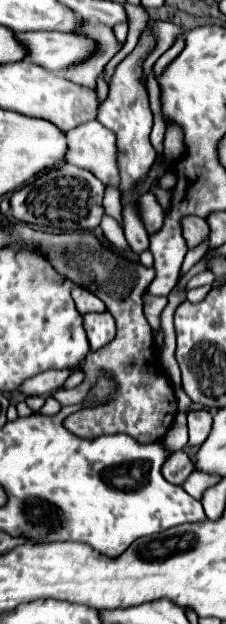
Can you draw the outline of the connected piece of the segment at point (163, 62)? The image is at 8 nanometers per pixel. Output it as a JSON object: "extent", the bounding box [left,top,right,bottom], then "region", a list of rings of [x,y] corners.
{"extent":[153,38,183,74],"region":[[[177,38],[177,42],[175,42],[175,44],[173,44],[173,46],[171,46],[171,48],[169,48],[169,50],[155,62],[155,66],[153,66],[155,74],[161,74],[163,68],[165,68],[165,66],[167,66],[167,64],[169,64],[181,50],[183,50],[183,38]]]}

